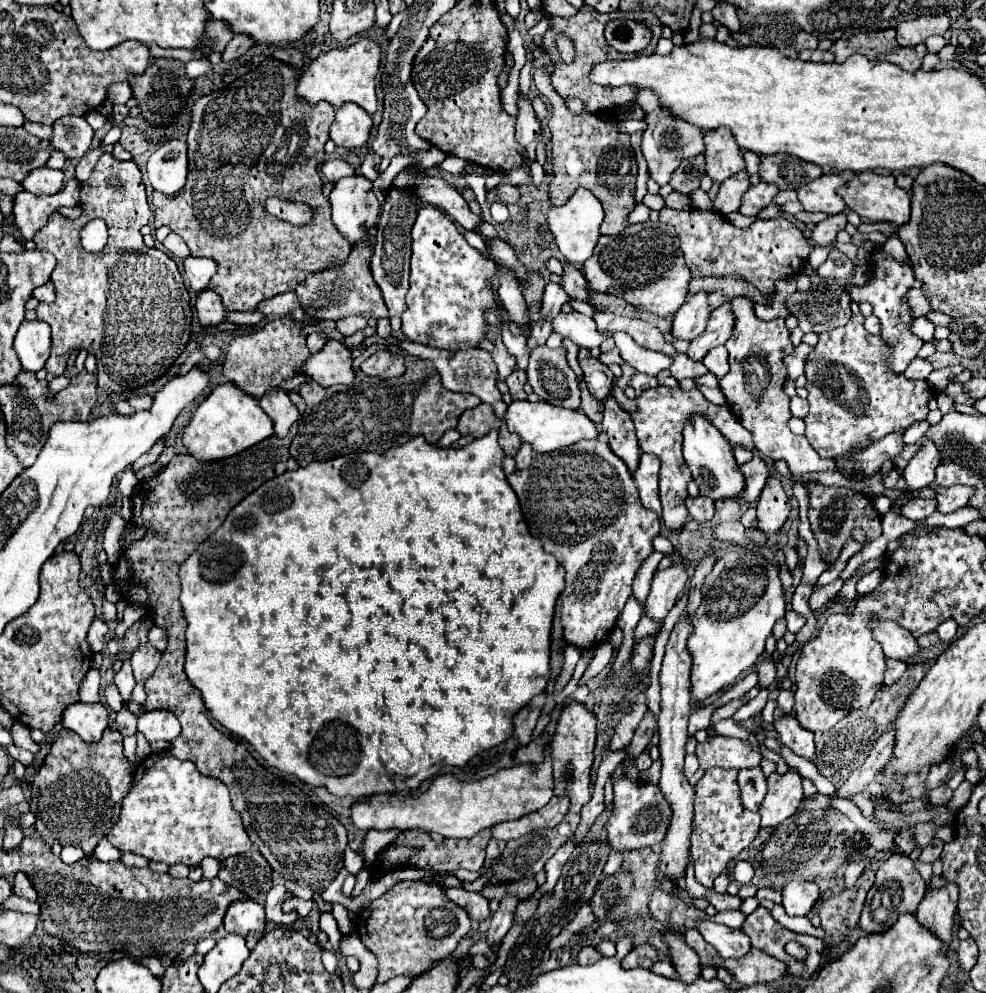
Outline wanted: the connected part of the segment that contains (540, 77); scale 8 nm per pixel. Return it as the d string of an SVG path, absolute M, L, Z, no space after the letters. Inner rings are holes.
M545 70L533 74L535 86L543 96L549 98L551 116L549 130L553 134L553 158L551 172L553 180L547 186L549 198L553 204L565 204L571 194L583 186L591 190L603 204L605 220L601 224L603 234L619 234L629 226L629 214L635 208L635 180L637 180L637 162L635 152L629 144L629 134L619 132L611 122L601 120L597 114L573 114L567 110L565 100L553 90L551 76Z

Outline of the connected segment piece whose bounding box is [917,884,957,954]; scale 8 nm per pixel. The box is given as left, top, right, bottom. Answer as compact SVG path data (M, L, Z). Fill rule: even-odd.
M947 884L941 890L929 890L923 902L917 908L917 920L929 928L937 938L943 940L943 952L949 952L953 914L957 910L957 888L955 884Z

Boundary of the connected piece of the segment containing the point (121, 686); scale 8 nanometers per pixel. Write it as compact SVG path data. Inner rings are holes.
M125 660L123 668L115 674L115 686L121 694L123 704L129 704L131 702L131 692L133 692L133 686L135 686L135 678L133 678L133 670L131 670L129 660Z

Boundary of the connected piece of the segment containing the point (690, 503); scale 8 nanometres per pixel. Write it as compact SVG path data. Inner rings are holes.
M697 496L697 498L687 498L685 500L685 506L689 510L689 516L695 520L695 522L709 522L715 514L715 504L711 498L705 498L705 496Z

